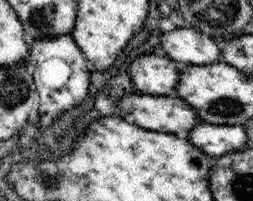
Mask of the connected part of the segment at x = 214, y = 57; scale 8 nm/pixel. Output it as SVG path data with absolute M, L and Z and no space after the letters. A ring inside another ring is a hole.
M185 26L161 36L164 55L181 65L208 66L224 62L216 41L196 29Z

